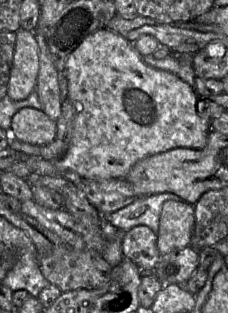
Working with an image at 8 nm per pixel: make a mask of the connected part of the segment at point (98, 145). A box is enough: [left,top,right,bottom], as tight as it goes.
[51,28,211,186]

